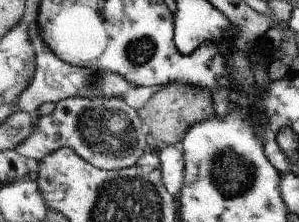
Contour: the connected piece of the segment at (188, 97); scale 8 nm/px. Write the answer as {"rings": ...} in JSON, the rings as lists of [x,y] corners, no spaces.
{"rings":[[[173,83],[171,86],[160,88],[153,101],[146,108],[139,110],[143,121],[150,127],[151,135],[159,147],[179,145],[189,130],[195,124],[215,115],[211,91],[193,87],[185,83]]]}

